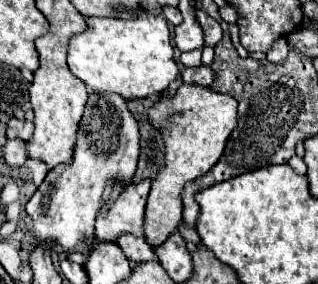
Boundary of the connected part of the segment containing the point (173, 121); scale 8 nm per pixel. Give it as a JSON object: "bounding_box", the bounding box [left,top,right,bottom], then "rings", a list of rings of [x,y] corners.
{"bounding_box":[146,85,238,245],"rings":[[[182,85],[172,99],[160,99],[148,117],[154,127],[162,129],[166,143],[164,169],[152,181],[152,189],[146,203],[146,241],[150,245],[160,245],[164,239],[178,229],[182,221],[182,199],[180,193],[188,181],[206,175],[224,153],[228,135],[238,123],[238,103],[228,93],[212,91],[212,87]]]}

